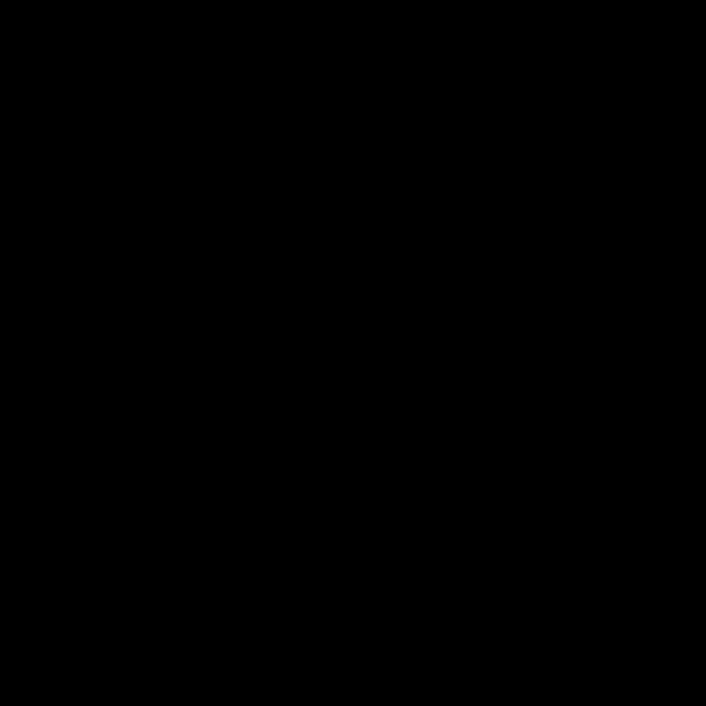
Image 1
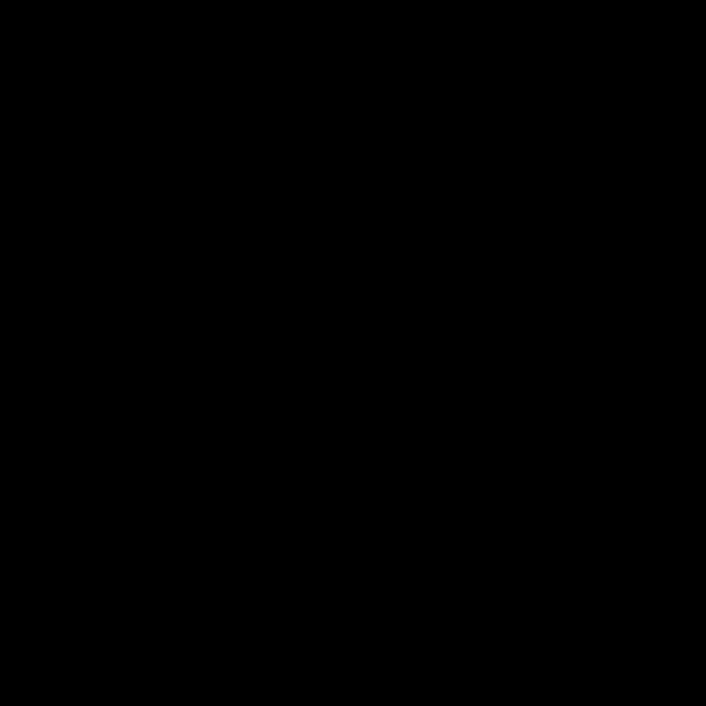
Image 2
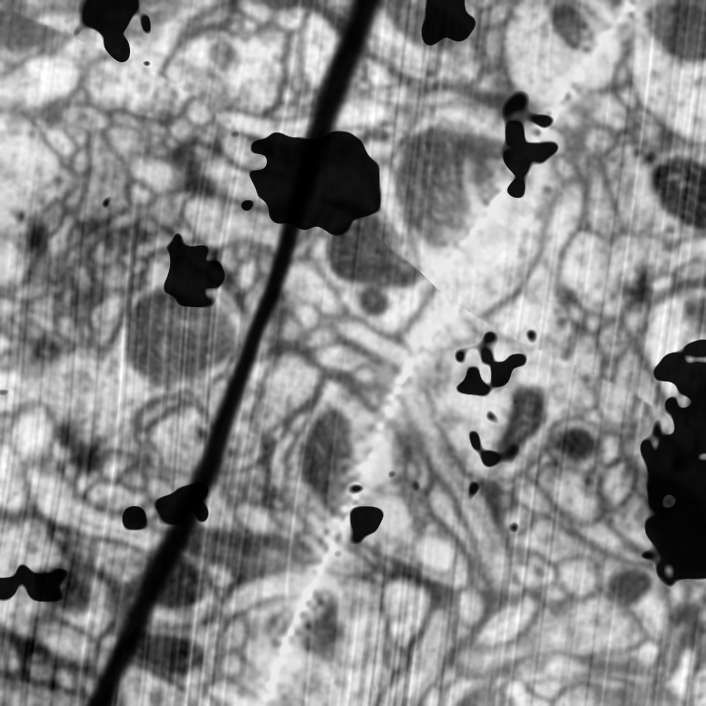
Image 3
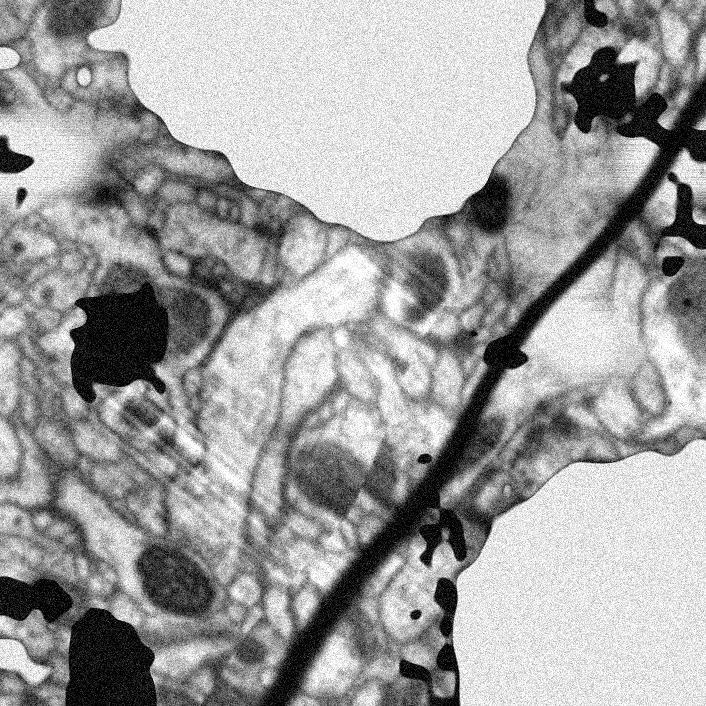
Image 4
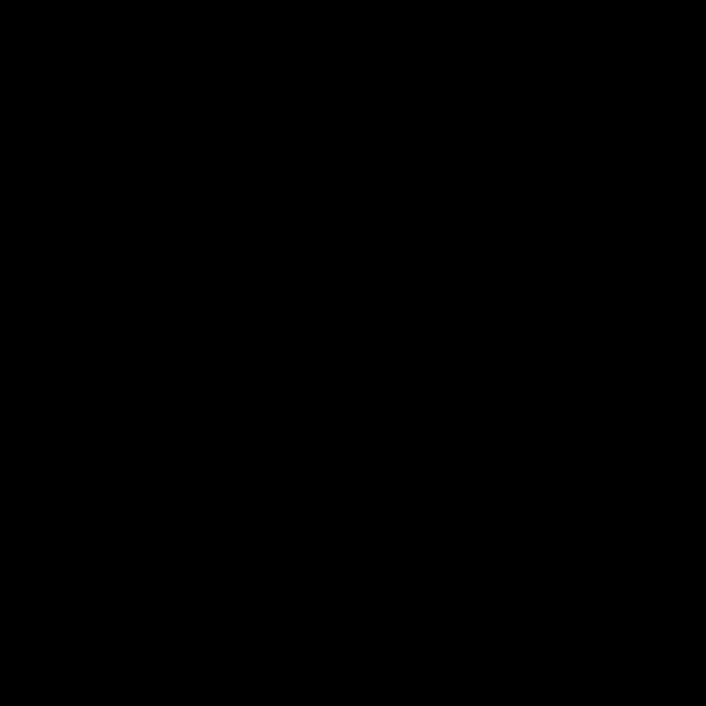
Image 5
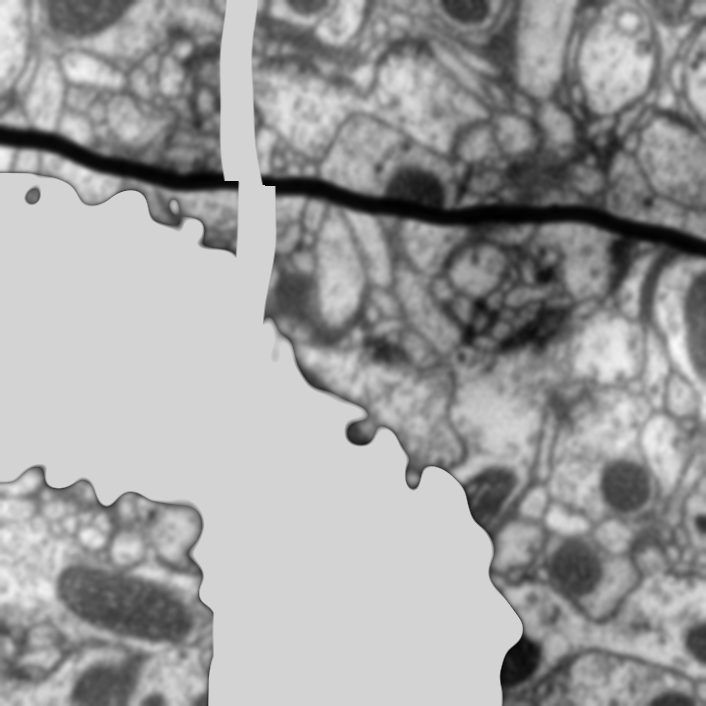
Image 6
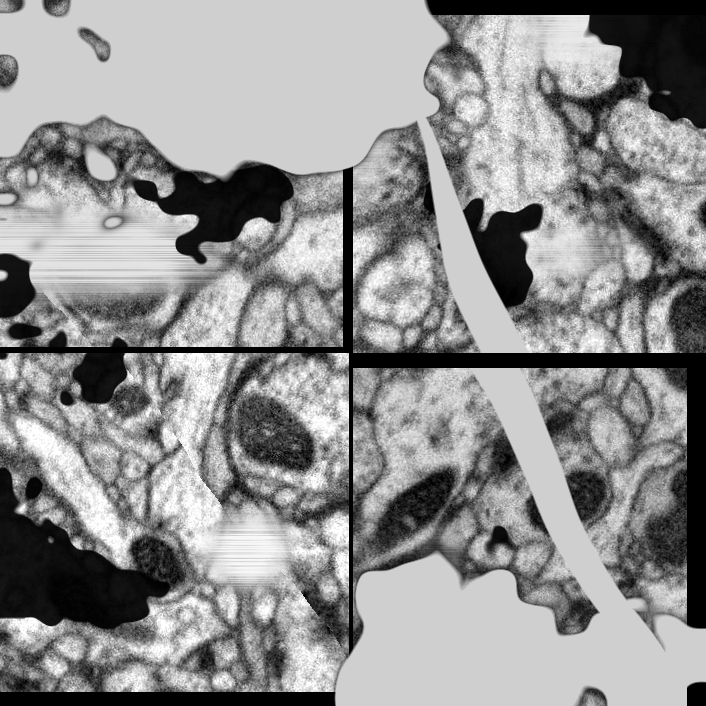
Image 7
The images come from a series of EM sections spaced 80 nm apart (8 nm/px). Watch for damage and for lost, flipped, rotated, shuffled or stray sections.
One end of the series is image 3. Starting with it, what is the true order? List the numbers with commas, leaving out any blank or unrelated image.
3, 4, 7, 6

